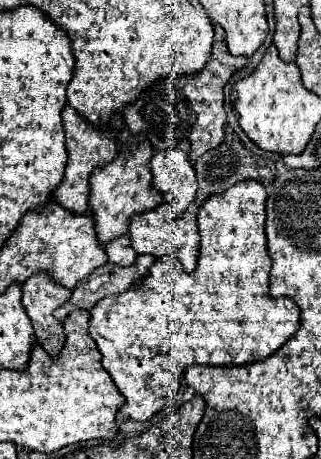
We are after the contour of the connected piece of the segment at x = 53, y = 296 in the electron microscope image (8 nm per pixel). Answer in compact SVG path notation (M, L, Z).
M45 272L31 276L21 286L21 292L21 302L27 316L33 322L37 342L49 356L53 356L53 360L57 360L65 344L65 332L61 322L57 322L57 318L53 316L53 312L55 308L65 304L65 300L69 300L71 292L67 288L57 286L57 282L49 278Z

